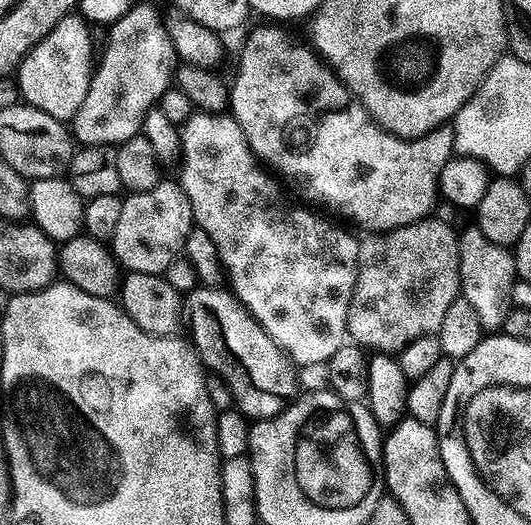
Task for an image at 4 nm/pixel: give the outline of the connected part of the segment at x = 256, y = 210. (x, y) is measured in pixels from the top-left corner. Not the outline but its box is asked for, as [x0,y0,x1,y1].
[179,111,359,366]

